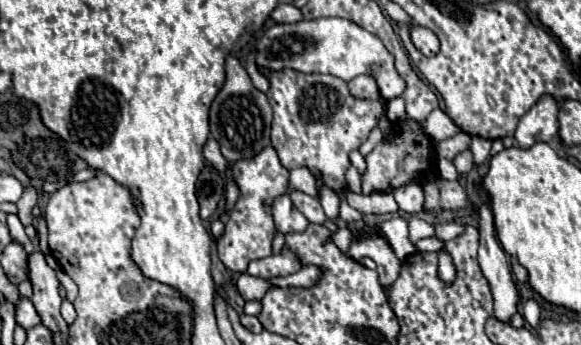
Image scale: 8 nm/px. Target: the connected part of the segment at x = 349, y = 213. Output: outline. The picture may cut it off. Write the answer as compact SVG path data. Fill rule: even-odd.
M337 191L337 195L339 195L339 199L341 199L341 205L339 205L339 219L341 219L341 221L345 221L347 225L351 225L351 223L359 221L363 215L361 215L357 209L353 209L349 203L347 203L345 191Z

